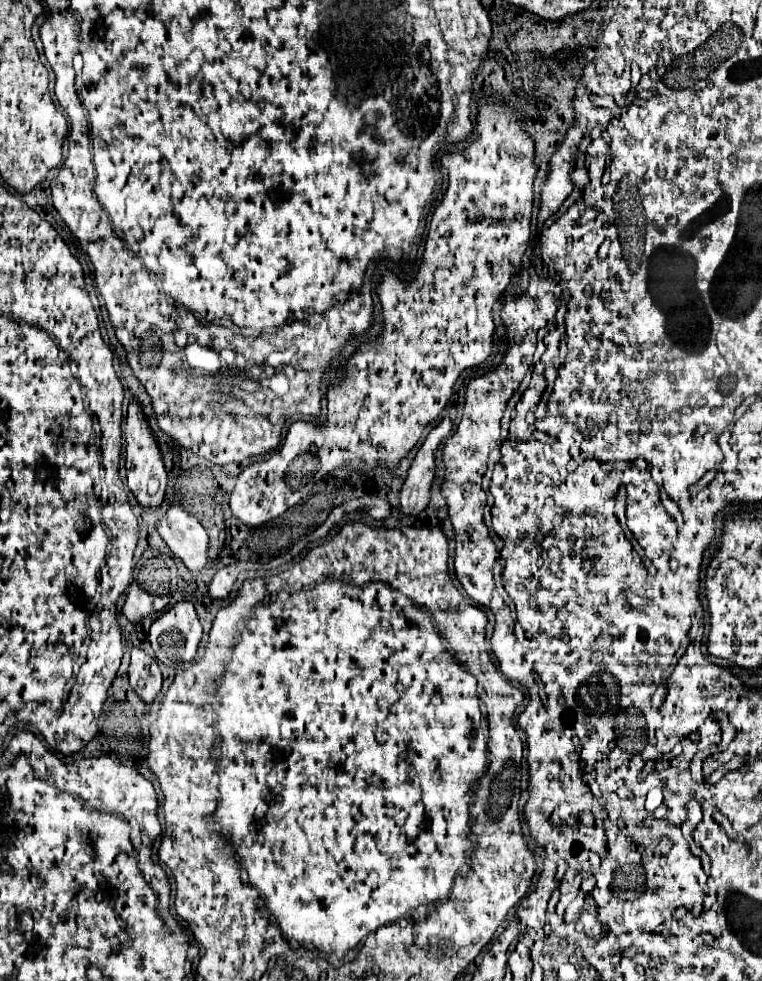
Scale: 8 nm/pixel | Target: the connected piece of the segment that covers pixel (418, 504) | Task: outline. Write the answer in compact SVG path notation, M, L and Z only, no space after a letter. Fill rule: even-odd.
M443 417L437 423L437 427L433 427L429 431L421 449L417 451L417 457L413 459L413 465L409 467L407 479L401 487L401 511L405 515L417 515L419 511L423 511L427 507L429 487L435 477L433 453L435 453L437 445L451 433L451 427L453 427L451 417Z

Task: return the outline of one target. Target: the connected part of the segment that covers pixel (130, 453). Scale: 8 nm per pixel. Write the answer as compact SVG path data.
M137 403L129 405L127 421L125 421L125 471L127 471L127 485L137 503L143 509L157 509L163 503L165 485L167 485L167 471L161 461L161 453L157 449L155 437L145 421L145 415L141 413L141 407Z

